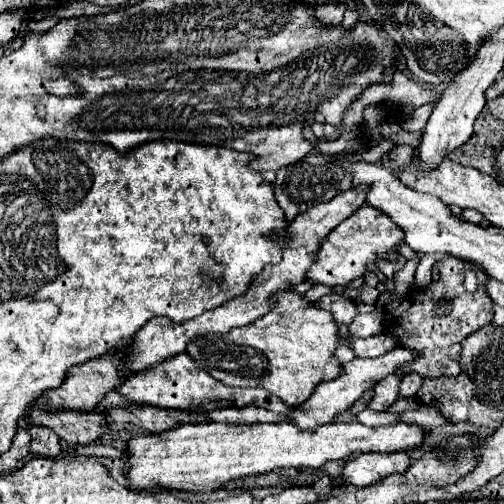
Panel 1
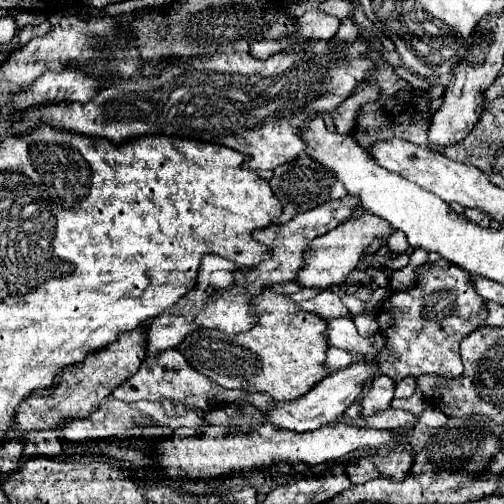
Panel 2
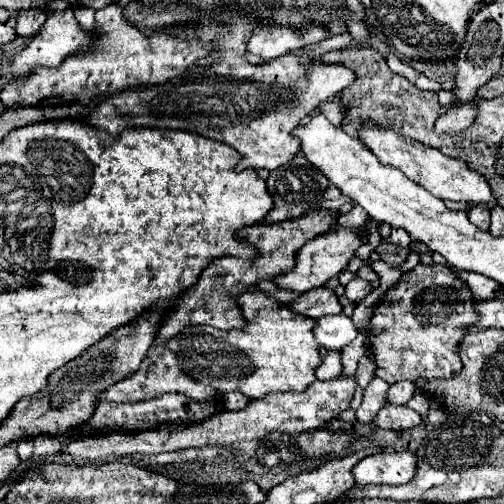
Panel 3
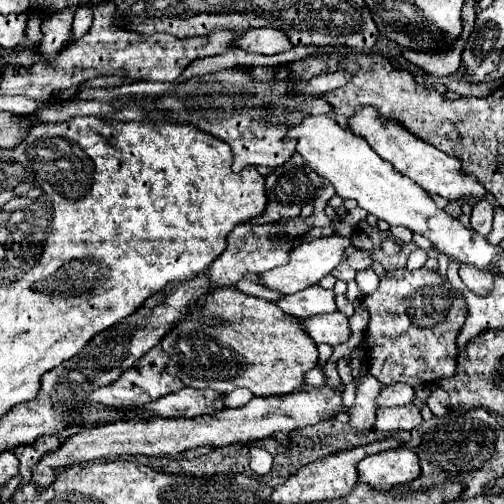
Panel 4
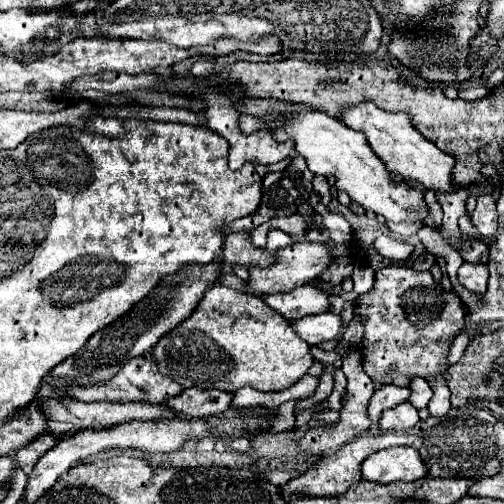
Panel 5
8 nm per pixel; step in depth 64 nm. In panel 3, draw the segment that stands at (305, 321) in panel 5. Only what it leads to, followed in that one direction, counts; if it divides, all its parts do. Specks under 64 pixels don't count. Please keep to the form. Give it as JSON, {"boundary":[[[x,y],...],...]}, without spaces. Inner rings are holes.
{"boundary":[[[346,314],[318,318],[312,332],[316,336],[316,342],[330,350],[342,350],[346,344],[350,344],[358,336],[352,320]]]}

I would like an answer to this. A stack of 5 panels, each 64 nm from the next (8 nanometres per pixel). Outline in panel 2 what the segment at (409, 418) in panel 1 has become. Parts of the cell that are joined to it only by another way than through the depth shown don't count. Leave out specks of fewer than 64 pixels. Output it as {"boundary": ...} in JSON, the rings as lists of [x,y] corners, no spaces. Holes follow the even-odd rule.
{"boundary":[[[428,406],[420,416],[418,420],[426,426],[444,426],[448,422],[448,416],[444,416],[444,412],[440,412],[440,408],[436,406]]]}

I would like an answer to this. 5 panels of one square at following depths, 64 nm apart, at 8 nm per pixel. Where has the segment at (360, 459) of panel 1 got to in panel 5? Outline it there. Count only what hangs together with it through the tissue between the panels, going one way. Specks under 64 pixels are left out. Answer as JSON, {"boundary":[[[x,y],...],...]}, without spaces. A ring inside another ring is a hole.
{"boundary":[[[394,446],[380,450],[364,460],[362,464],[362,478],[378,484],[392,484],[392,482],[414,482],[428,474],[424,468],[424,460],[414,446]]]}

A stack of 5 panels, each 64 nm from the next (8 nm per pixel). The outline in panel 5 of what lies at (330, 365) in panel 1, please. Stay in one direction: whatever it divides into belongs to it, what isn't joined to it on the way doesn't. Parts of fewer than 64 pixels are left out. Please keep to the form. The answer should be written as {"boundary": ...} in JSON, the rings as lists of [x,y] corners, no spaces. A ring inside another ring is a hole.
{"boundary":[[[214,284],[208,292],[204,292],[200,304],[194,314],[184,320],[180,326],[170,330],[154,344],[150,350],[152,360],[156,360],[162,376],[168,376],[182,384],[184,388],[218,388],[236,392],[238,388],[250,386],[260,392],[274,392],[296,384],[312,366],[314,358],[310,354],[310,346],[296,336],[286,318],[272,310],[262,298],[250,296],[222,284]]]}

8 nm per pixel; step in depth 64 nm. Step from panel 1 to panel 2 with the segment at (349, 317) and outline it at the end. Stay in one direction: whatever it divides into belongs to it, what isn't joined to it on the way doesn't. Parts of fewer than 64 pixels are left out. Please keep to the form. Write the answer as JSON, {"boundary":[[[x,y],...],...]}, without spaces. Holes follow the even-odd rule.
{"boundary":[[[330,288],[320,290],[314,298],[300,302],[300,306],[312,314],[318,314],[320,318],[332,318],[332,316],[346,316],[348,310],[342,304],[340,296],[334,294]]]}

